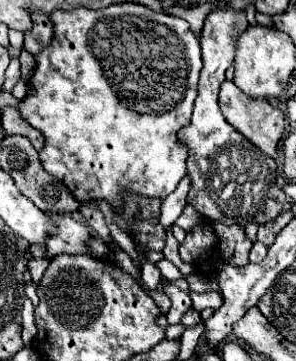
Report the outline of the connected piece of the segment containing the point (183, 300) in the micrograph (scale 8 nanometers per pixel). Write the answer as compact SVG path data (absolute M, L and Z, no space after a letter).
M164 285L164 291L172 301L172 307L170 307L166 319L168 319L170 325L174 325L174 323L180 321L180 315L186 313L186 309L192 305L192 301L190 301L190 295L184 293L182 289L178 289L176 285Z

